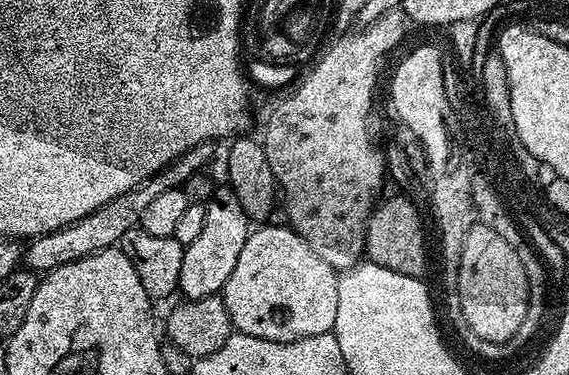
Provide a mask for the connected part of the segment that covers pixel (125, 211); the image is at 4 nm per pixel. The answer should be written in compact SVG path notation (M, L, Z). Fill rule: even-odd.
M214 143L199 144L195 148L183 152L183 156L176 158L171 165L163 167L159 173L150 176L137 189L123 192L123 196L115 196L115 200L111 200L107 204L103 204L103 208L83 216L83 220L59 228L55 232L41 234L38 238L28 239L23 250L24 269L48 272L63 264L71 264L75 260L83 260L92 254L114 249L128 230L140 227L143 212L155 201L155 196L168 190L182 189L185 182L191 180L191 176L202 173L206 169L205 165L213 158L213 149L215 149Z

